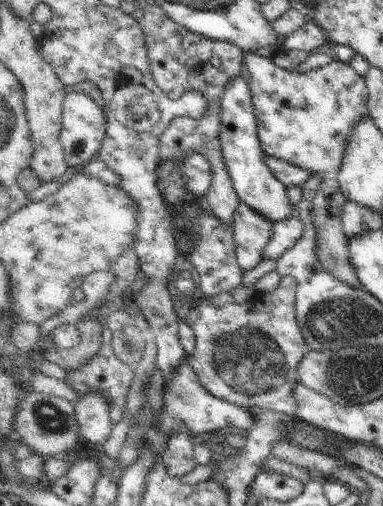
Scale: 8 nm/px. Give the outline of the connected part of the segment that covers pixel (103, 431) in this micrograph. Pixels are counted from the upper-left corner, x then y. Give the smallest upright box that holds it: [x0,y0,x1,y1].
[76,391,115,447]

